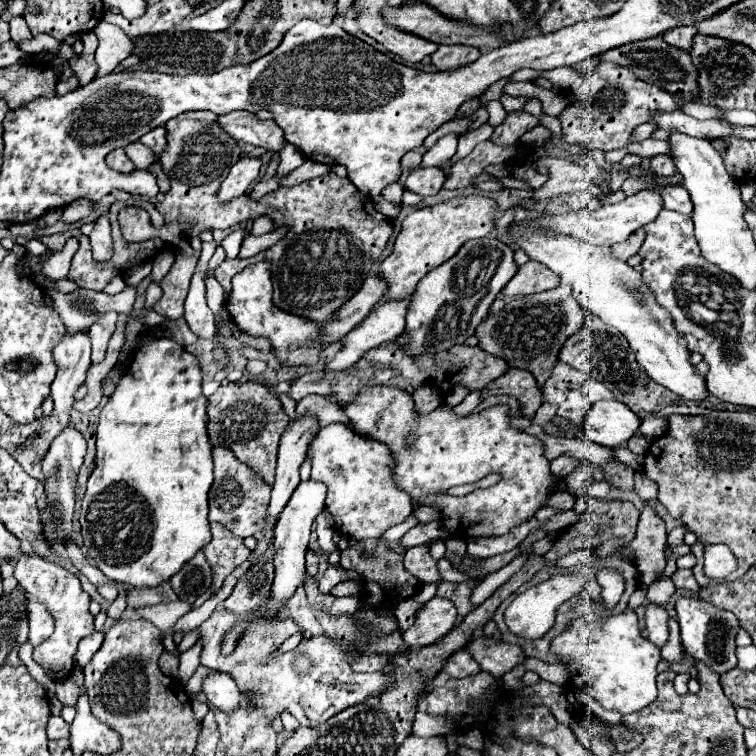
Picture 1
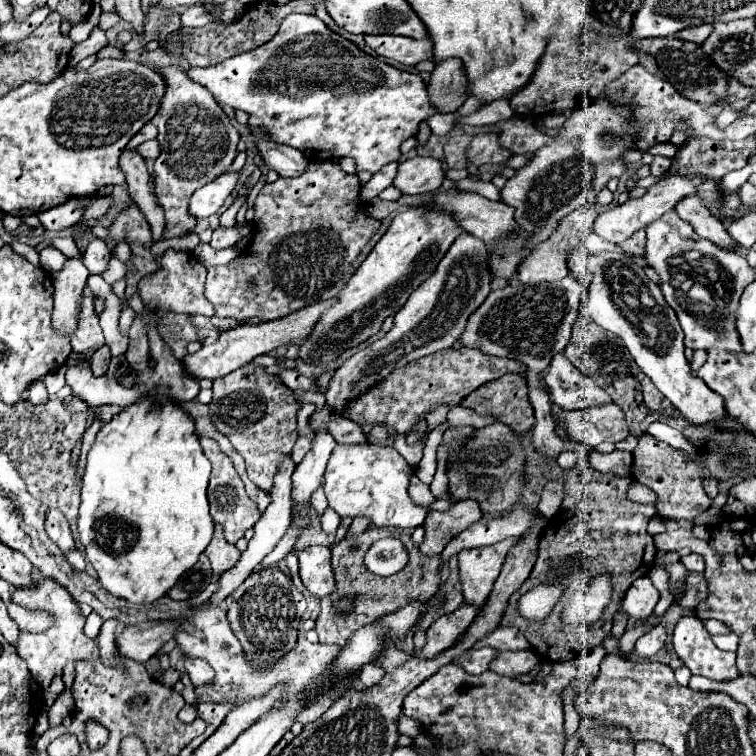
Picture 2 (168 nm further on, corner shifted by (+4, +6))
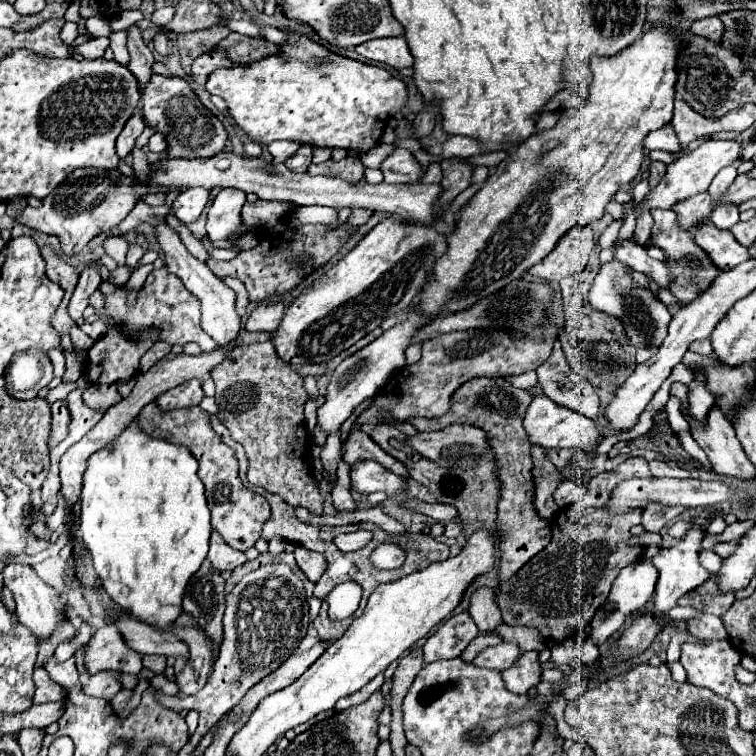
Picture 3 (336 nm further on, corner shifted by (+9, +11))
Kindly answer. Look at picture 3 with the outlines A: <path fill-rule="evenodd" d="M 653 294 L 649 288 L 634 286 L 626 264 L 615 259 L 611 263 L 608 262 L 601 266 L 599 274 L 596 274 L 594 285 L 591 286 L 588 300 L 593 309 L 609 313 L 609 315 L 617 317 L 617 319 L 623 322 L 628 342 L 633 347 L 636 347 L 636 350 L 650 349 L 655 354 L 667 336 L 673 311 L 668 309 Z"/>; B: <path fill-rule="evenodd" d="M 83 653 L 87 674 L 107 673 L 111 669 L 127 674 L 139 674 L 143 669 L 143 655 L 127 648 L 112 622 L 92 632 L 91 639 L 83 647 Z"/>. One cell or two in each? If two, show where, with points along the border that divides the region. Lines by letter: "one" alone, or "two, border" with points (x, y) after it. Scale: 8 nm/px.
A: one
B: one

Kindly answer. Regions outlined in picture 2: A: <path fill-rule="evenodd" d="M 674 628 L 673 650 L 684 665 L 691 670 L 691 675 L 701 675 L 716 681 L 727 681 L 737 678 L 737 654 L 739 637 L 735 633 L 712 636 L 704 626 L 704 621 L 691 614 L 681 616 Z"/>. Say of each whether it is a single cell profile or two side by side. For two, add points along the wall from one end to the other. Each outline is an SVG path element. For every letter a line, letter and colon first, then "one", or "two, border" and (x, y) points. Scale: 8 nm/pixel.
A: two, border (712, 636), (711, 639), (721, 649), (734, 652)

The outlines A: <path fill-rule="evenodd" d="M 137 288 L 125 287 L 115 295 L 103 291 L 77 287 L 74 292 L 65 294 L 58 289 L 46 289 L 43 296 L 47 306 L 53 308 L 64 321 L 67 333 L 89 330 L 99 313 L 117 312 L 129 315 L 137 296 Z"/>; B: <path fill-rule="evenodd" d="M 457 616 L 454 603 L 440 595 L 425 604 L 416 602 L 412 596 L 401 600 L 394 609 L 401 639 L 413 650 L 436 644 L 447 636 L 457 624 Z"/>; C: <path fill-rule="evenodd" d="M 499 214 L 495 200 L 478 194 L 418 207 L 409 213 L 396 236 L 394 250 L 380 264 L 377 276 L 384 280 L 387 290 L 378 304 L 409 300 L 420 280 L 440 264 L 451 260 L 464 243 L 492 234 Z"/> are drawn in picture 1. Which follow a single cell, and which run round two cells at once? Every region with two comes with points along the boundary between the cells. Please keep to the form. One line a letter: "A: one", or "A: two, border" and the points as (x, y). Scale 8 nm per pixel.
A: one
B: two, border (424, 604), (415, 615), (413, 623), (401, 632)
C: one

